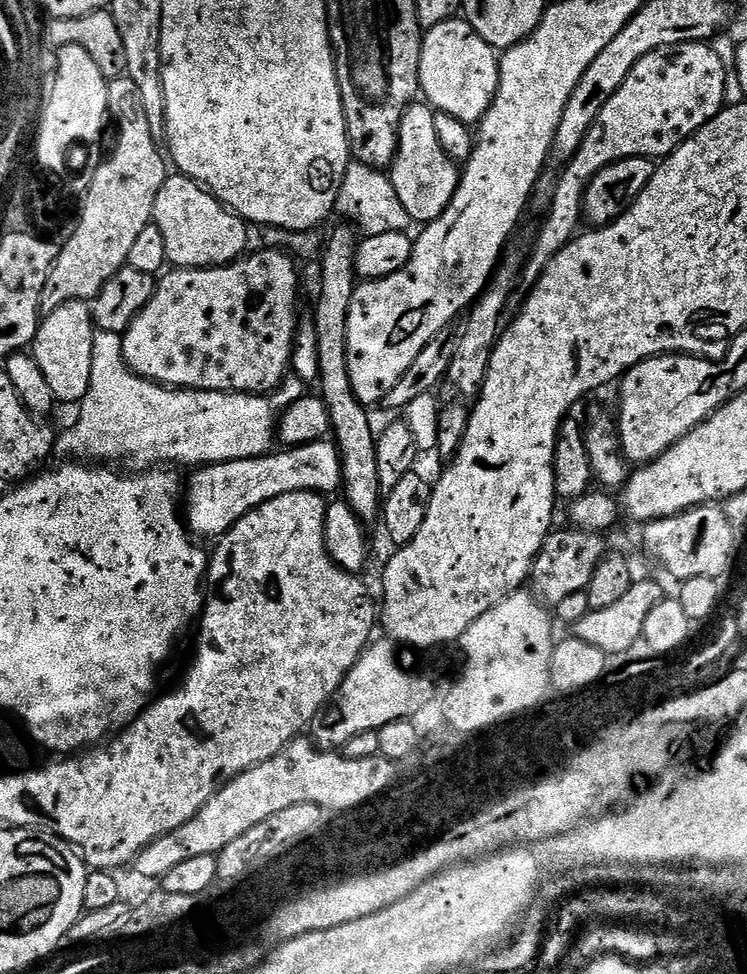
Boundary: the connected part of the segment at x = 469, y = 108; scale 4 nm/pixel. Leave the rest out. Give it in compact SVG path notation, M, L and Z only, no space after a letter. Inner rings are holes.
M453 18L424 33L420 59L420 91L436 112L445 112L469 126L479 125L498 94L500 56L467 20Z

